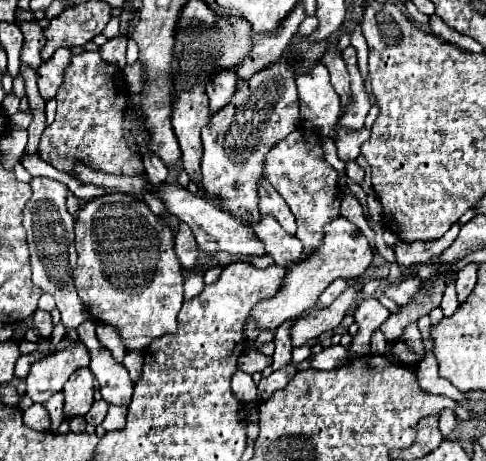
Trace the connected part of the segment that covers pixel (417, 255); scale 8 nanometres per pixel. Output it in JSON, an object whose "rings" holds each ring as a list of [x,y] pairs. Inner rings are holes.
{"rings":[[[452,224],[452,228],[438,240],[428,240],[428,242],[402,242],[398,240],[394,246],[396,252],[396,262],[400,266],[400,270],[404,272],[410,264],[424,264],[430,262],[432,258],[438,258],[458,236],[460,232],[460,224]]]}

